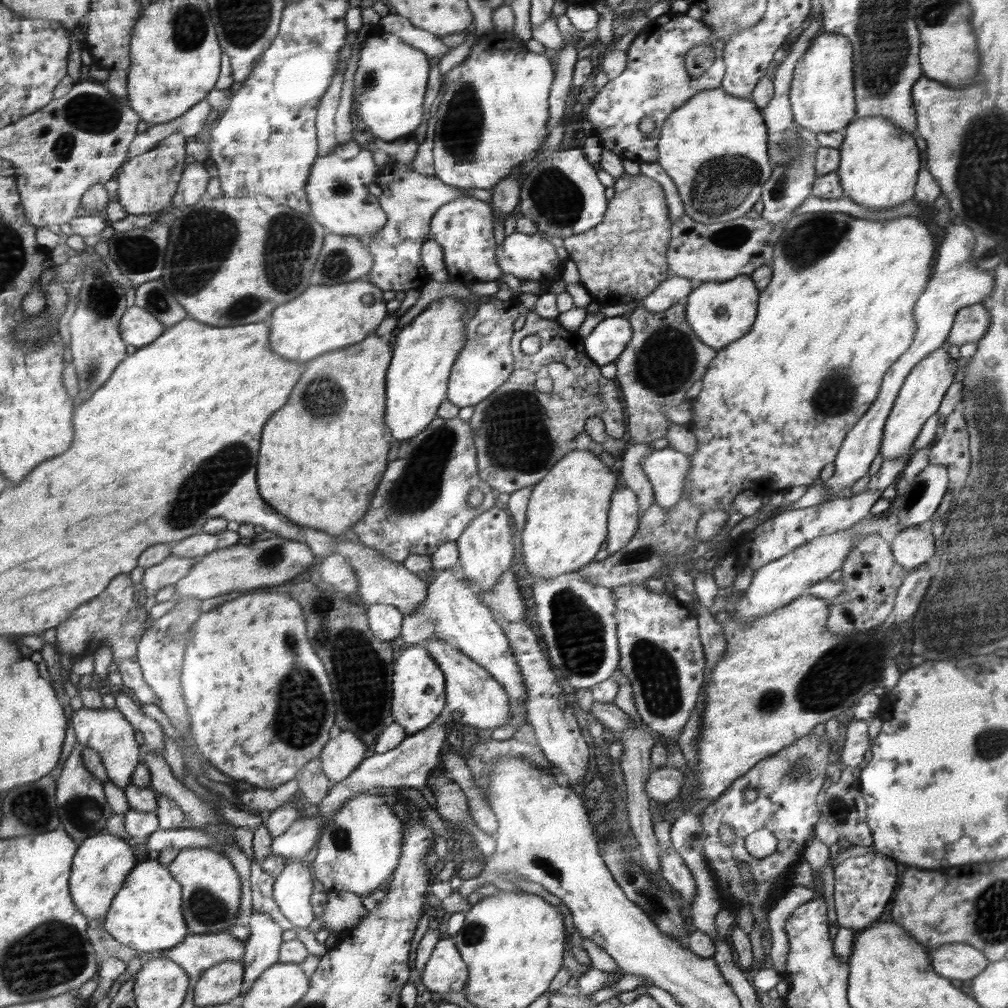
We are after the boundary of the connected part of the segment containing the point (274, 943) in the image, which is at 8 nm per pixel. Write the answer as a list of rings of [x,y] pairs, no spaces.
[[[254,908],[250,913],[247,926],[250,929],[247,938],[248,948],[244,960],[247,968],[247,980],[245,980],[246,990],[240,1000],[248,994],[249,986],[251,986],[253,980],[258,978],[272,964],[279,961],[279,948],[283,942],[282,932],[284,932],[284,929],[268,913],[256,911]]]

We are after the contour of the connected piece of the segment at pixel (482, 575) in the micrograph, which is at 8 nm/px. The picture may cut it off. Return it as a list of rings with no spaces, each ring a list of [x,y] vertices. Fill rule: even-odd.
[[[492,506],[483,514],[476,516],[476,519],[464,528],[464,532],[456,540],[458,560],[464,576],[470,581],[476,581],[476,589],[490,589],[498,577],[504,571],[510,570],[514,557],[513,533],[508,520],[508,513],[503,506]]]

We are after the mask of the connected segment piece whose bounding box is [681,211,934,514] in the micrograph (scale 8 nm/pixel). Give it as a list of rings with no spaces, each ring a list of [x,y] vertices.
[[[826,211],[794,215],[788,223],[784,223],[784,232],[774,245],[773,254],[773,274],[768,286],[760,291],[759,314],[756,315],[752,330],[718,351],[712,360],[712,368],[708,366],[708,372],[704,374],[702,389],[697,392],[692,402],[692,421],[687,426],[694,433],[698,447],[696,453],[688,455],[690,469],[683,482],[681,498],[688,499],[702,514],[709,511],[733,511],[736,496],[746,490],[751,490],[763,498],[795,486],[810,487],[815,480],[820,479],[820,470],[824,468],[824,464],[834,462],[844,439],[847,438],[847,432],[867,414],[872,403],[878,398],[884,375],[898,362],[915,338],[916,300],[931,280],[930,262],[934,258],[934,240],[926,228],[926,223],[917,217],[878,222],[858,220],[850,214]]]

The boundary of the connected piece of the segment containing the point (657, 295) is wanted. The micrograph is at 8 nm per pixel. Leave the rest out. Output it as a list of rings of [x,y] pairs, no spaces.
[[[671,275],[666,282],[656,287],[652,294],[637,301],[638,307],[642,307],[653,314],[662,312],[682,299],[686,299],[696,285],[697,283],[690,279]]]

